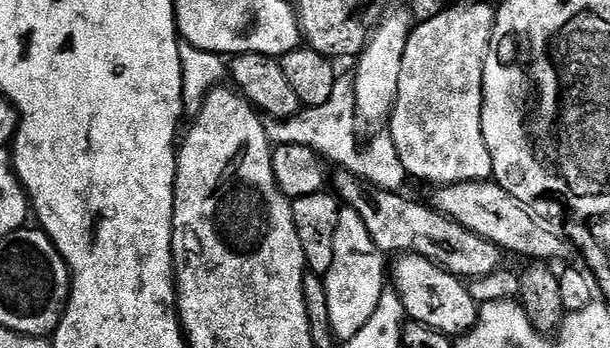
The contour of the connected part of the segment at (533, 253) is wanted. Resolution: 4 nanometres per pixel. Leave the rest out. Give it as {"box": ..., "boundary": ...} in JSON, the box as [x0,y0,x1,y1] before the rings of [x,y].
{"box":[432,180,572,262],"boundary":[[[477,180],[463,184],[443,184],[433,189],[432,207],[435,212],[450,216],[460,226],[472,230],[472,234],[480,234],[488,242],[492,242],[503,253],[515,252],[518,256],[527,256],[530,262],[555,262],[566,260],[572,256],[572,245],[565,236],[559,234],[551,225],[541,221],[525,204],[520,203],[508,190],[504,190],[496,182]]]}

